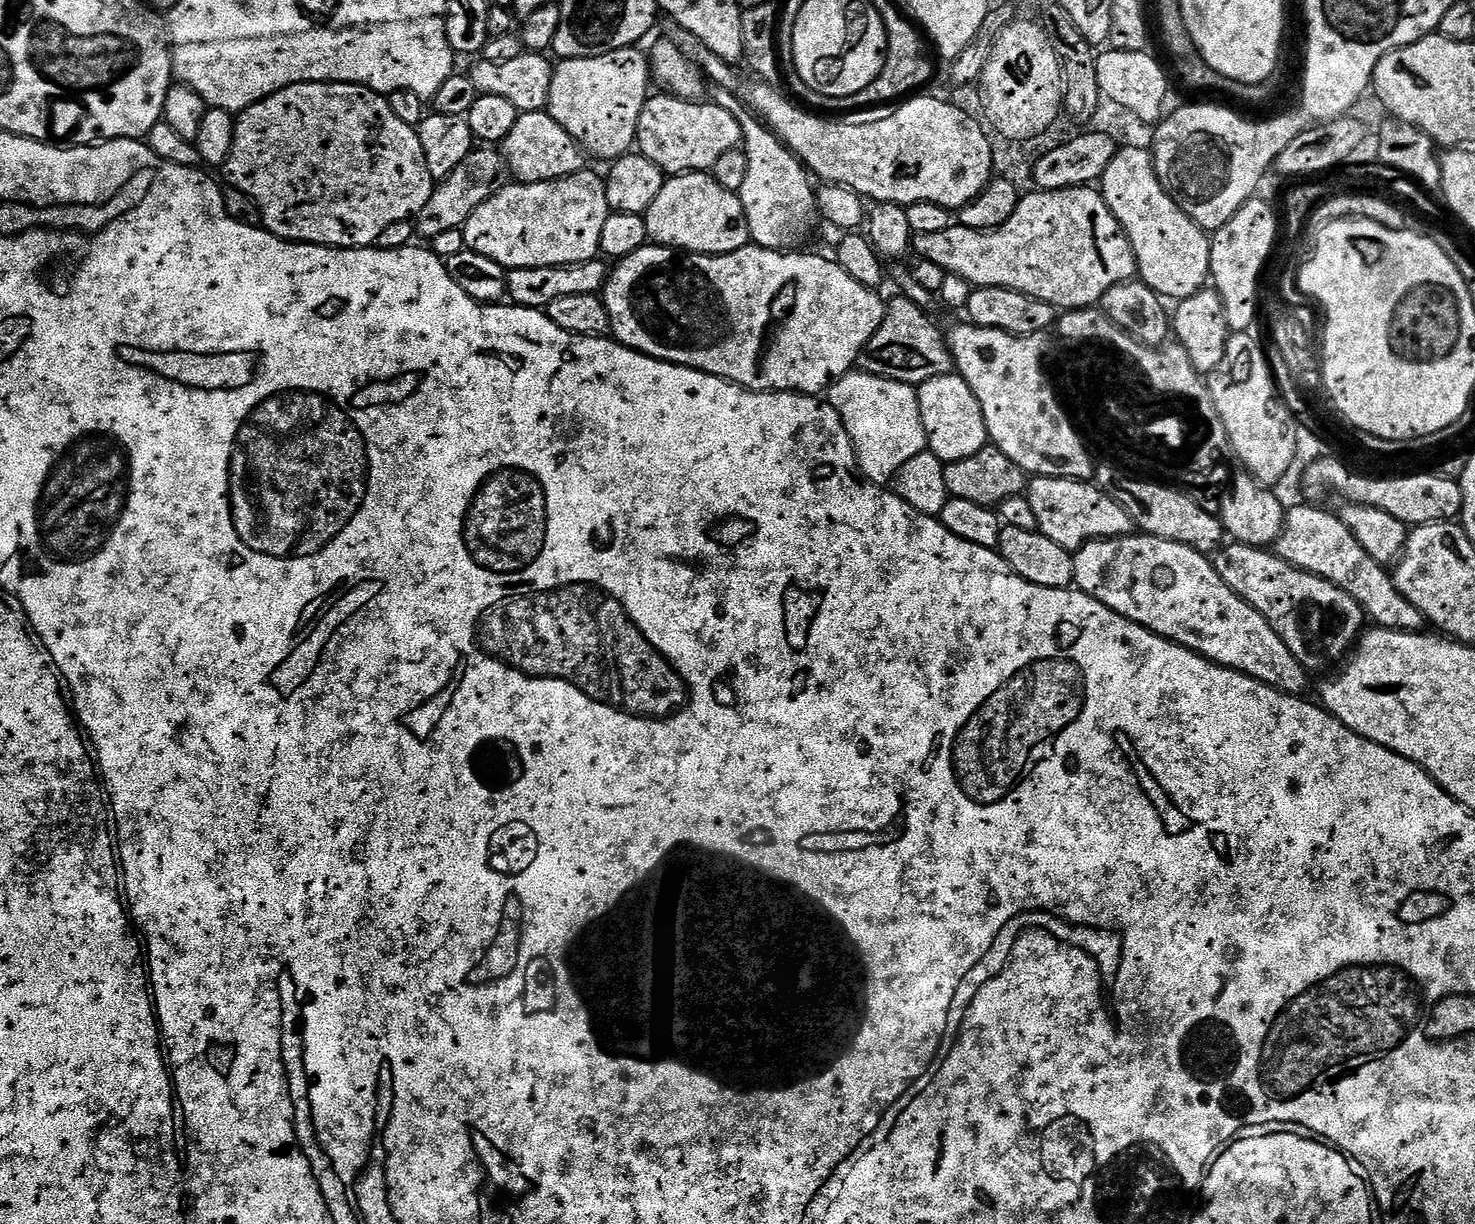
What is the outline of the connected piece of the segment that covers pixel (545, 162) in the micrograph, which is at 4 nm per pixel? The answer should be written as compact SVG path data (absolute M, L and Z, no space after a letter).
M521 112L518 122L514 122L514 130L506 134L506 138L498 146L498 151L504 158L505 169L511 179L517 184L537 184L561 180L573 176L576 172L585 171L586 153L558 122L554 122L552 115L543 112Z

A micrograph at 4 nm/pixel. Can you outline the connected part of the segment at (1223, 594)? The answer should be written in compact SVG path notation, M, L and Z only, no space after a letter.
M1133 534L1131 536L1121 536L1119 540L1091 540L1089 544L1083 544L1080 548L1075 549L1072 561L1074 562L1075 587L1079 591L1085 592L1087 596L1093 596L1095 600L1102 602L1119 616L1125 616L1130 622L1140 624L1143 628L1149 628L1154 634L1165 636L1167 640L1173 640L1175 644L1181 644L1182 647L1188 648L1191 652L1197 652L1199 656L1205 656L1214 664L1221 664L1224 668L1232 668L1235 672L1241 672L1244 676L1254 678L1266 686L1277 688L1279 692L1286 692L1290 696L1299 697L1303 697L1307 693L1304 691L1307 690L1308 679L1310 679L1308 669L1301 666L1298 658L1294 658L1294 654L1290 654L1290 650L1286 650L1286 642L1282 642L1282 638L1278 638L1278 634L1274 634L1270 622L1266 622L1266 618L1262 618L1262 614L1258 614L1258 610L1254 610L1241 596L1234 594L1234 590L1230 590L1230 586L1226 586L1226 582L1222 582L1222 578L1218 578L1215 563L1205 553L1196 552L1190 546L1170 542L1166 538L1158 538L1147 534Z

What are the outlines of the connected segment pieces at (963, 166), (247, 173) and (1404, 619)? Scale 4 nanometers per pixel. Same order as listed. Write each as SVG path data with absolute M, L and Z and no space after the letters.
M756 82L751 109L813 177L840 184L869 201L905 206L934 202L949 210L959 210L993 179L994 144L988 141L985 125L947 99L916 94L897 103L891 109L893 112L881 120L847 124L847 119L813 114L804 106L799 108L780 92L779 87Z
M295 84L286 86L270 94L262 102L245 108L236 116L236 133L230 158L222 169L228 175L228 184L246 194L256 204L260 212L260 224L273 232L278 238L291 240L298 244L321 244L323 248L371 248L379 241L382 230L394 226L394 222L412 220L430 202L434 181L426 166L426 154L422 154L420 133L415 128L406 126L398 114L394 114L391 99L387 95L370 90L361 84Z
M1300 502L1297 508L1289 507L1285 511L1284 529L1274 545L1276 555L1290 566L1318 578L1326 578L1326 582L1334 582L1334 586L1346 590L1373 625L1395 632L1424 632L1426 621L1423 614L1410 606L1410 602L1398 598L1396 583L1392 581L1389 569L1374 562L1374 558L1358 546L1358 538L1346 530L1335 511L1323 512L1320 508L1323 507Z

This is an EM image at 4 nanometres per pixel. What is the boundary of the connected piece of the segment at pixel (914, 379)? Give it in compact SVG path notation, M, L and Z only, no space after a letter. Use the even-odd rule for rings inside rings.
M894 296L887 301L882 326L878 326L874 338L860 352L859 371L913 386L925 384L930 378L953 375L952 352L942 328L940 332L939 326L927 316L929 313L907 297Z

